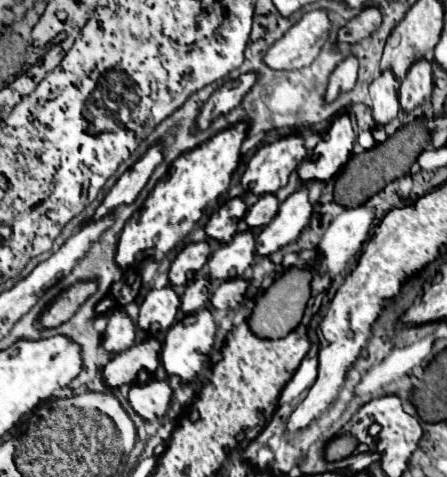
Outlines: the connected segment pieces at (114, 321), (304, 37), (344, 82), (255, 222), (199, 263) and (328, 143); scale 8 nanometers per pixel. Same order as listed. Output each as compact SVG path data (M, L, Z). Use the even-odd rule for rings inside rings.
M121 308L113 310L109 316L107 330L103 334L103 346L109 352L123 352L135 342L135 320Z
M311 10L303 14L303 18L269 48L265 62L275 70L309 66L329 38L329 28L331 20L325 10Z
M347 56L341 64L337 64L337 68L333 70L331 80L329 80L325 100L333 102L341 92L351 90L355 86L355 80L357 80L357 70L359 70L359 64L357 64L355 56Z
M263 194L263 196L259 196L259 200L249 208L249 212L245 216L247 226L259 228L259 226L269 224L273 220L273 216L277 214L277 206L279 206L279 202L277 202L275 194Z
M207 240L197 242L197 244L187 244L171 264L169 284L181 286L181 284L187 284L189 280L193 280L193 276L207 264L209 254L211 254L211 248L209 248Z
M349 114L337 116L329 130L323 136L323 142L319 142L313 150L307 152L305 160L299 166L299 178L301 182L309 180L331 180L337 176L341 166L349 160L351 150L355 142L355 132L351 126Z

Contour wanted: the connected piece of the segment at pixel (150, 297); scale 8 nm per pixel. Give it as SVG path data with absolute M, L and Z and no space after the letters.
M171 286L153 288L145 296L141 304L141 312L137 318L137 326L149 334L165 332L179 316L181 300Z

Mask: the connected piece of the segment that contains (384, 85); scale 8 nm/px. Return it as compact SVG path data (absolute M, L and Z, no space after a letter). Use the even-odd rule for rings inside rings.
M389 70L381 72L381 76L375 78L369 86L369 94L373 98L371 110L379 126L391 122L401 112L401 104L397 100L397 88L399 88L399 80Z

